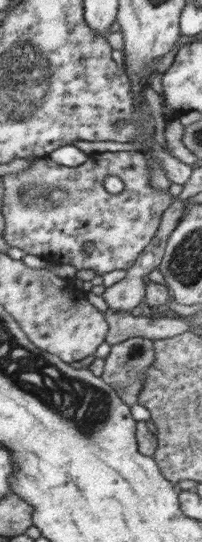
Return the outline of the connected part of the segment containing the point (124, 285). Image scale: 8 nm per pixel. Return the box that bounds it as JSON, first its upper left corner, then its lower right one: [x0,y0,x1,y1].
[102,183,185,312]

